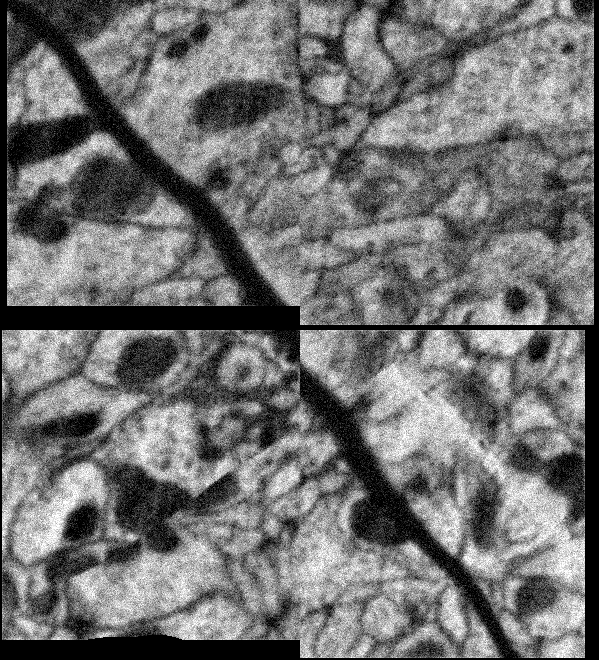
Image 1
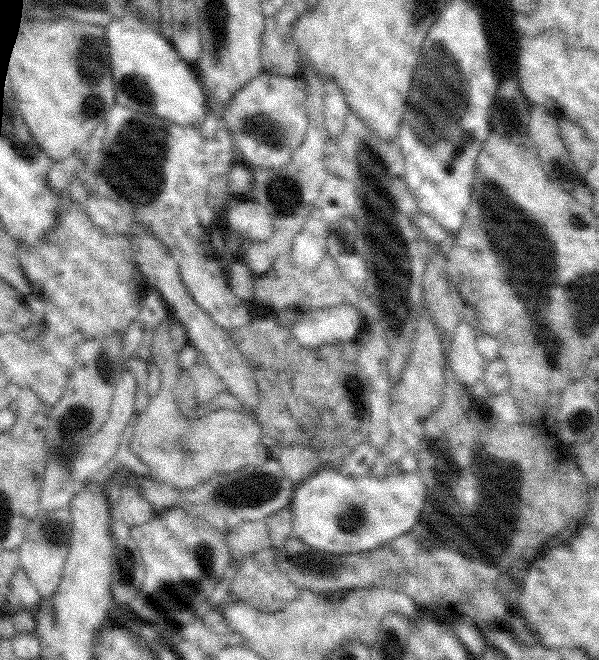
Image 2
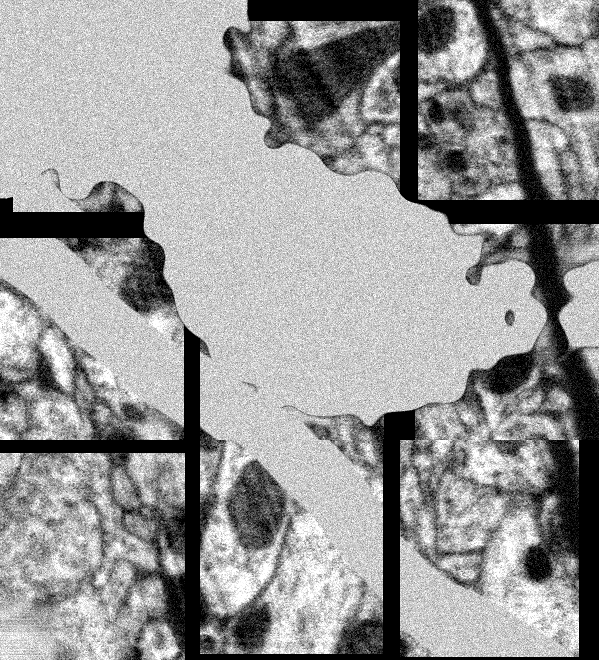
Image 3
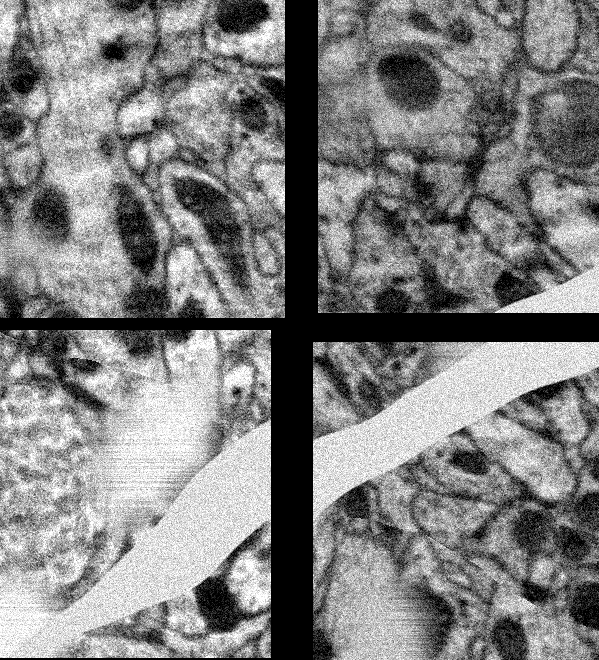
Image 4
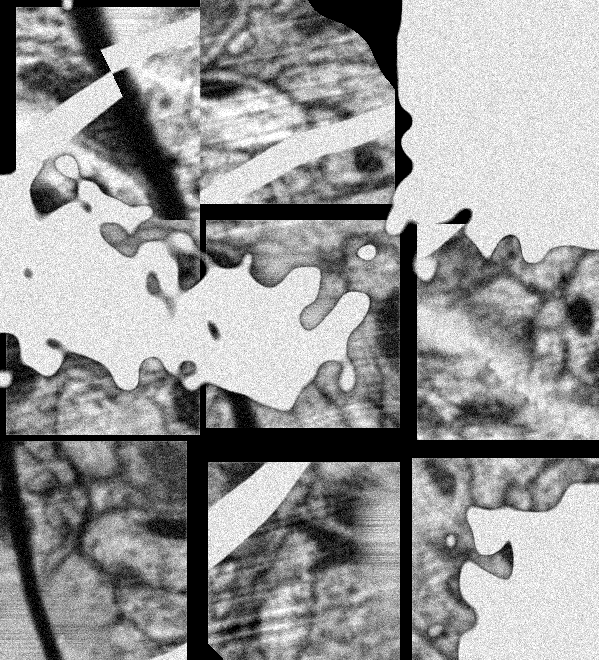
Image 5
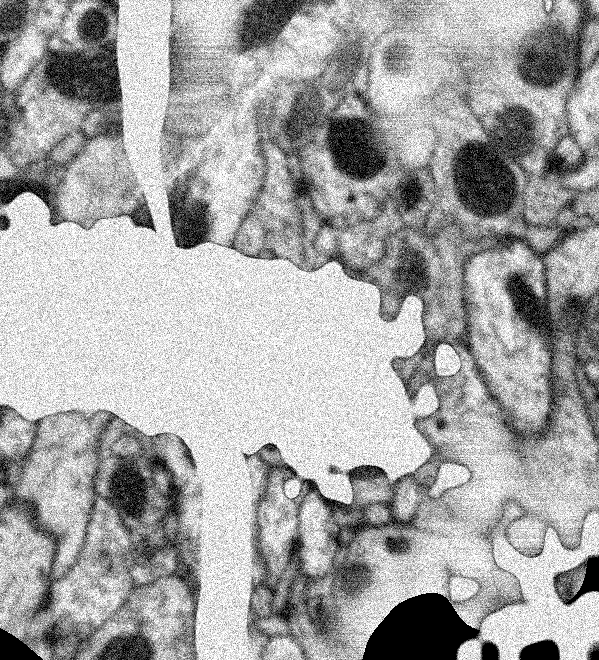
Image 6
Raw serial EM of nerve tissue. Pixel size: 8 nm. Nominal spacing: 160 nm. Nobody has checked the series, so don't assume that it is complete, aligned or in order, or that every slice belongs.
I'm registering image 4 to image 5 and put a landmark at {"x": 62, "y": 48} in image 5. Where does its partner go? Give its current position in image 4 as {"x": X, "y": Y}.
{"x": 241, "y": 195}

